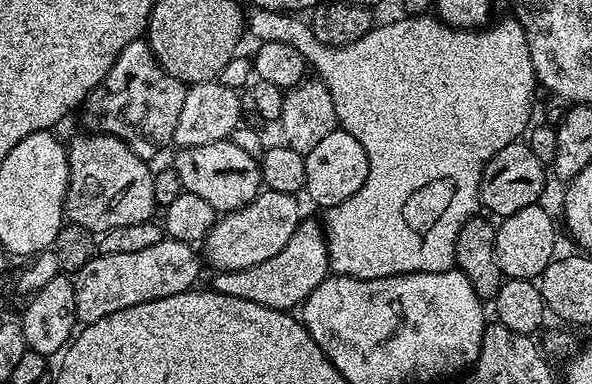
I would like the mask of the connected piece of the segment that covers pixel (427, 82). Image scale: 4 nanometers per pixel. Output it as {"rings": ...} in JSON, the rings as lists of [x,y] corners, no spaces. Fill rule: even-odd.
{"rings":[[[404,16],[401,22],[392,22],[389,26],[373,25],[372,29],[366,31],[361,38],[347,42],[345,46],[328,46],[313,34],[306,39],[306,42],[316,49],[312,55],[307,55],[307,65],[311,69],[313,66],[320,73],[320,78],[328,89],[327,101],[330,103],[331,113],[339,129],[350,132],[350,136],[354,136],[354,140],[358,140],[358,144],[366,148],[368,161],[366,184],[362,184],[362,188],[358,188],[358,192],[354,192],[350,200],[337,206],[327,207],[326,210],[328,265],[331,273],[342,278],[374,280],[389,278],[395,274],[437,274],[443,270],[453,269],[456,264],[458,232],[470,219],[477,217],[481,209],[480,181],[486,164],[494,155],[502,152],[506,144],[517,141],[533,121],[531,120],[532,93],[538,90],[538,83],[524,27],[515,20],[497,21],[494,24],[494,48],[476,48],[476,44],[470,42],[454,42],[454,36],[438,36],[438,20],[428,19],[428,16]]]}

